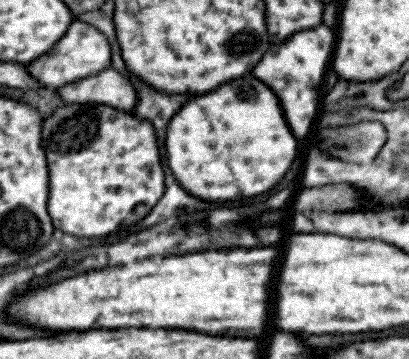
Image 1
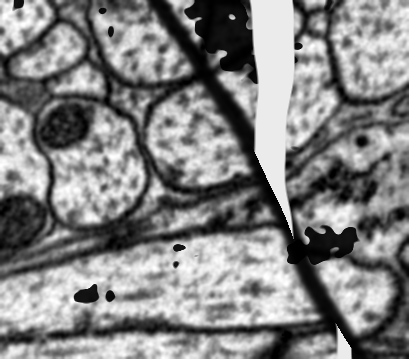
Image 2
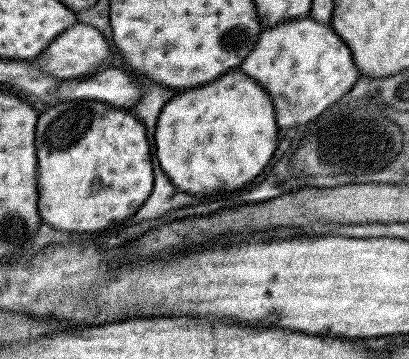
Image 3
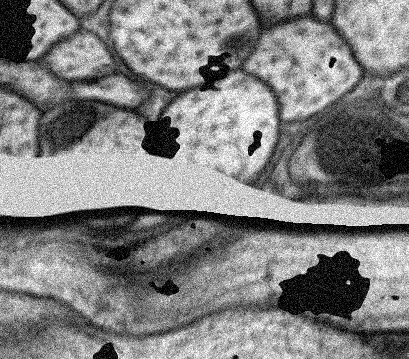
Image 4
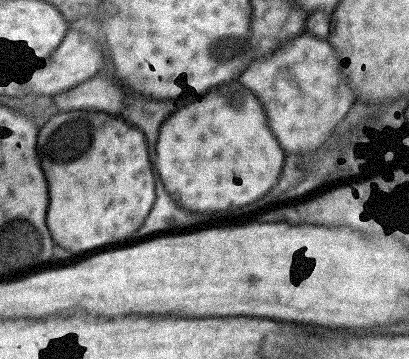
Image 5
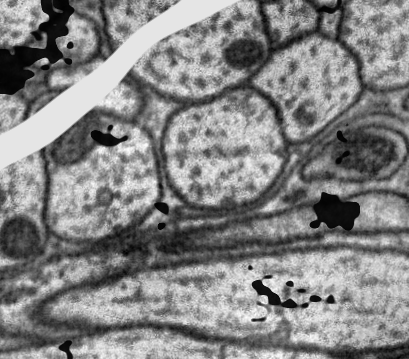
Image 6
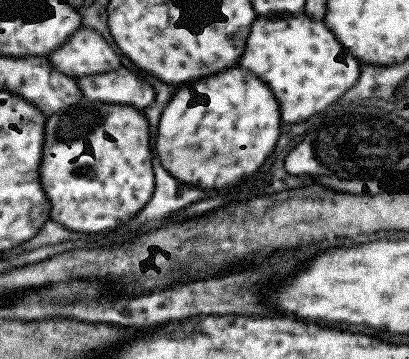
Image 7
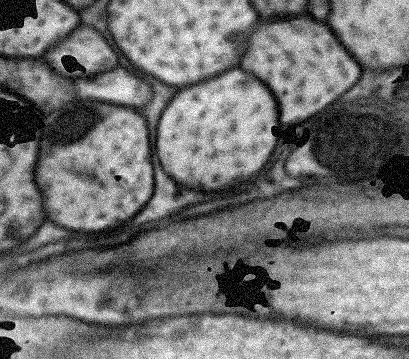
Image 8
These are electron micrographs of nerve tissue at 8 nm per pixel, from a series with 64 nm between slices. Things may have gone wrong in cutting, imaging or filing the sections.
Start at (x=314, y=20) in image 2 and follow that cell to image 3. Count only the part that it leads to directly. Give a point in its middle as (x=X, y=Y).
(x=323, y=7)

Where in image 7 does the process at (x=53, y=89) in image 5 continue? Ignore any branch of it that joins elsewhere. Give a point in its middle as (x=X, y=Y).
(x=87, y=54)

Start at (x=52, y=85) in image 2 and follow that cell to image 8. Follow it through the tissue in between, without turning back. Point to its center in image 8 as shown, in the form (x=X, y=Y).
(x=119, y=87)

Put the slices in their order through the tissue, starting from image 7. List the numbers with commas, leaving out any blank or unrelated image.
7, 8, 4, 3, 6, 1, 5, 2

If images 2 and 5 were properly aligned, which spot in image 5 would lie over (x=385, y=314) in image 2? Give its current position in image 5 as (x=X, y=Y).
(x=400, y=295)

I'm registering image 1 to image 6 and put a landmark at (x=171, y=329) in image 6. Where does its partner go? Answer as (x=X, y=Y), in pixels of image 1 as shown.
(x=181, y=324)

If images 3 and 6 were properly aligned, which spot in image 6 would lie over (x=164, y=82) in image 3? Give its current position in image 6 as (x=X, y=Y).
(x=171, y=92)

